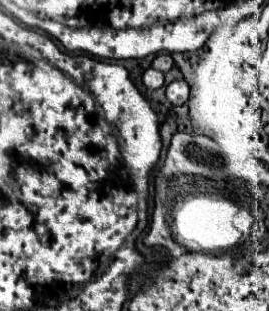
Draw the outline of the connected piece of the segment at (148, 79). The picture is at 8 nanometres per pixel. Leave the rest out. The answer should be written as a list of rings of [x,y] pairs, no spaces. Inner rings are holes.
[[[149,67],[149,69],[143,73],[143,85],[145,85],[147,89],[159,89],[159,87],[163,85],[163,73]]]

